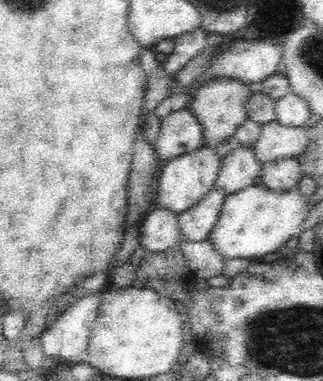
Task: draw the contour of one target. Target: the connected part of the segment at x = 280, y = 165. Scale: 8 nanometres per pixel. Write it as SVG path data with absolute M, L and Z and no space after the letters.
M288 157L266 163L260 178L262 185L272 191L287 191L296 189L303 176L297 157Z

